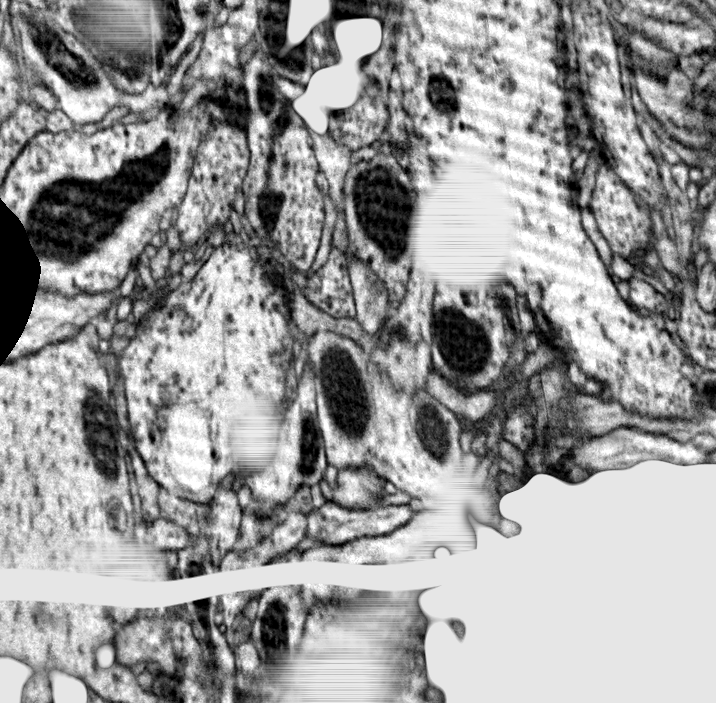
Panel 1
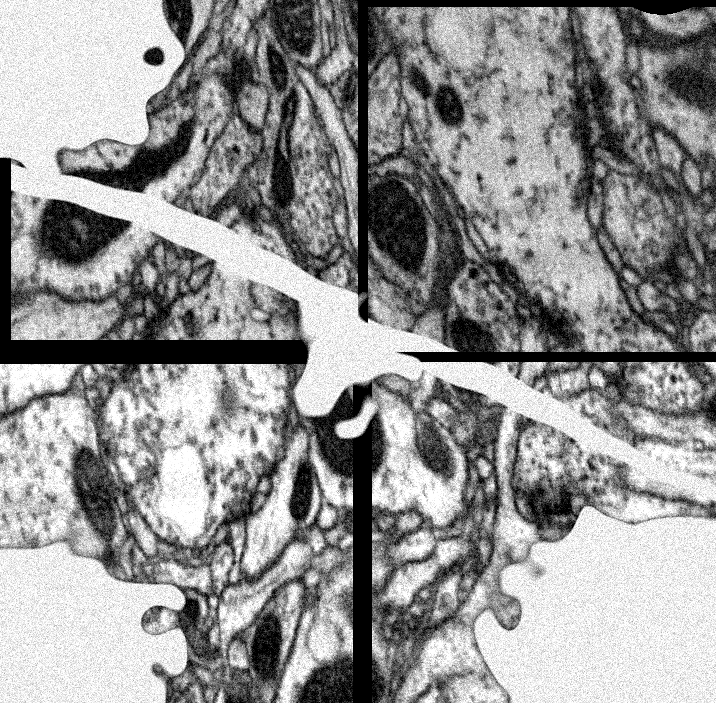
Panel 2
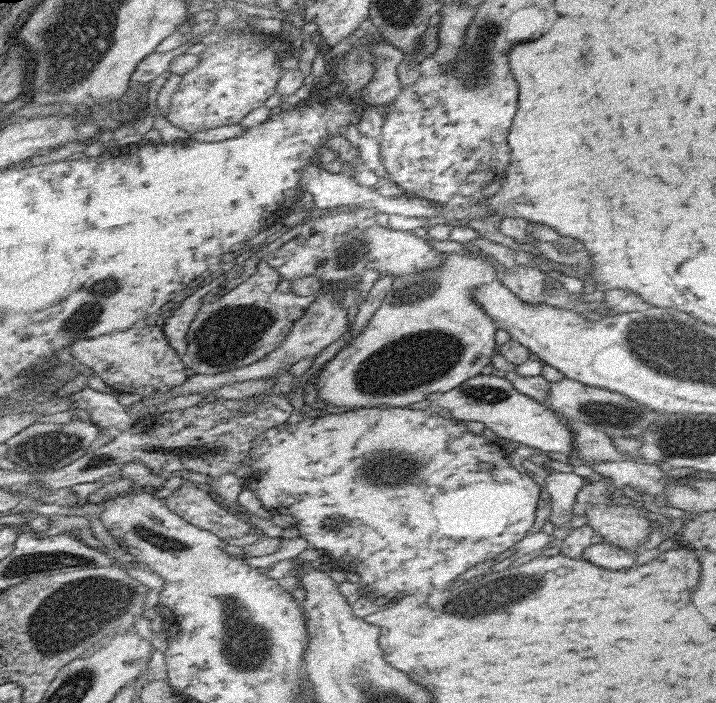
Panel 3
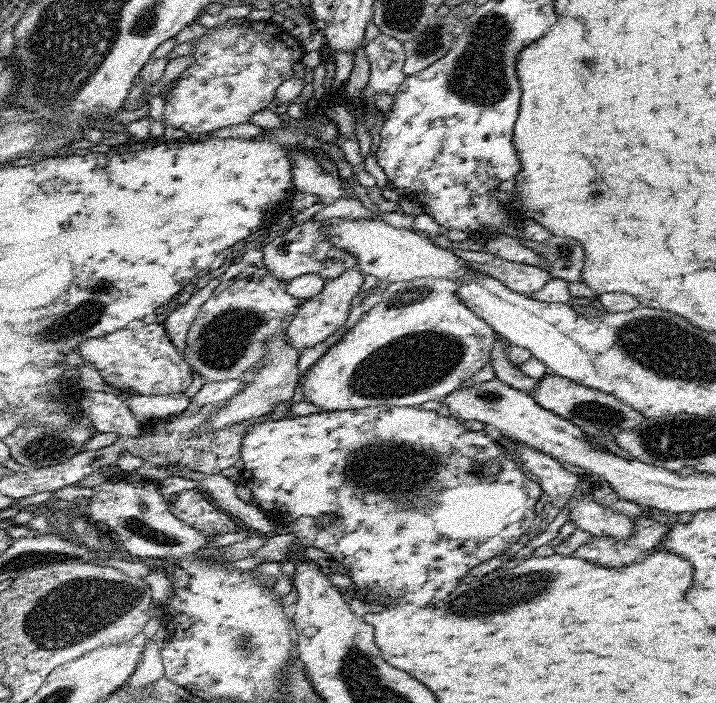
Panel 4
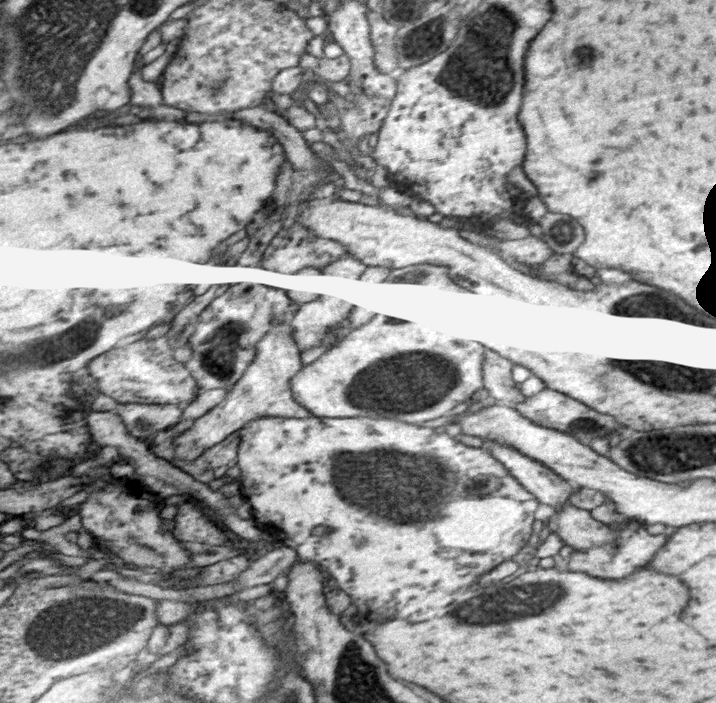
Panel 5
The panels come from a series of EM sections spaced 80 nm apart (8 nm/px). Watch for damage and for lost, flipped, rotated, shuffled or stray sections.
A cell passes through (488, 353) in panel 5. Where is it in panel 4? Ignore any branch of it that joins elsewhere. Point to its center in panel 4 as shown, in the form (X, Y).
(509, 374)

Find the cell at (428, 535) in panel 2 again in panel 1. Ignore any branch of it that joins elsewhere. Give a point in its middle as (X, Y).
(329, 525)

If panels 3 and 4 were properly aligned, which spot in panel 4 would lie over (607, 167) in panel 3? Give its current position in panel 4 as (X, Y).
(609, 169)

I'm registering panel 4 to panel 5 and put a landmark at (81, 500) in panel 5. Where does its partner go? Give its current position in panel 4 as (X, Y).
(82, 485)

